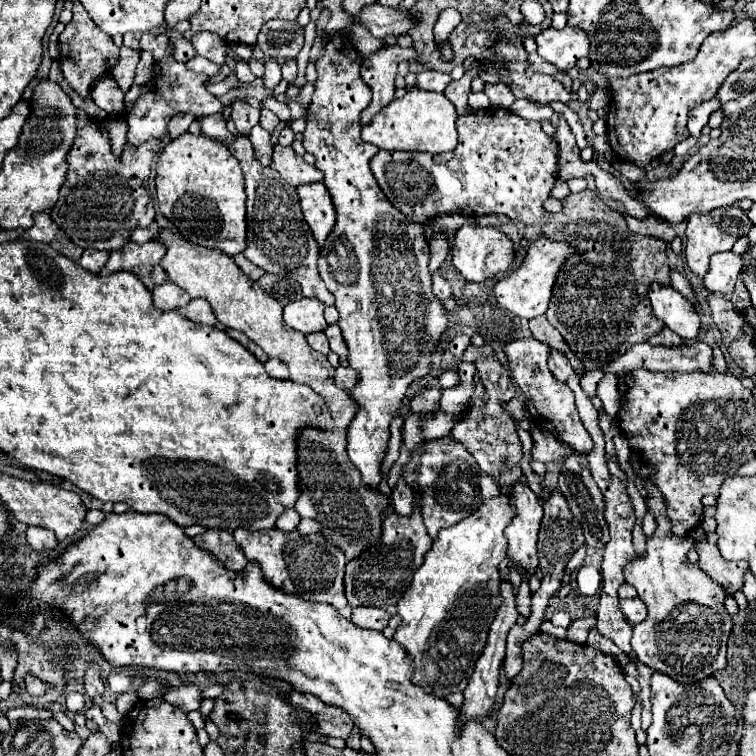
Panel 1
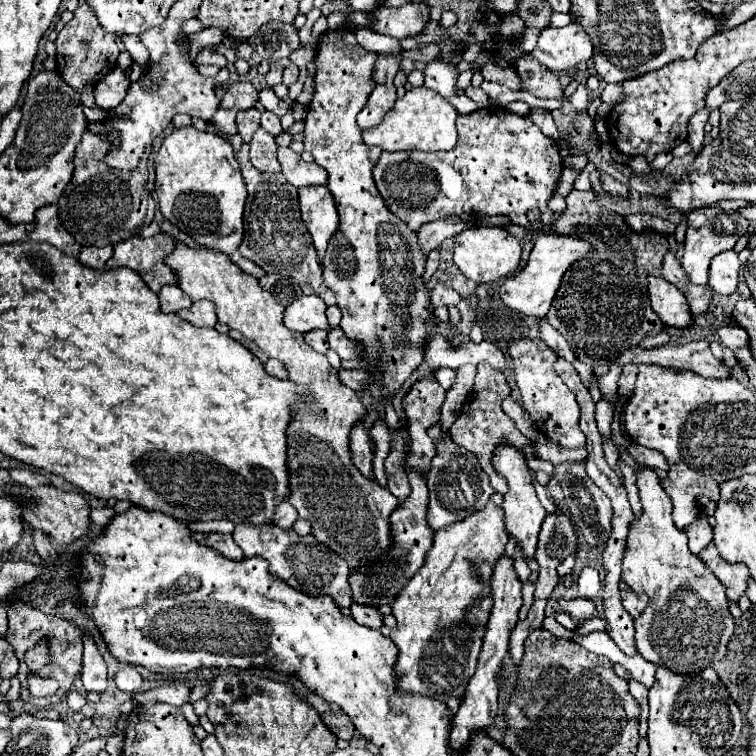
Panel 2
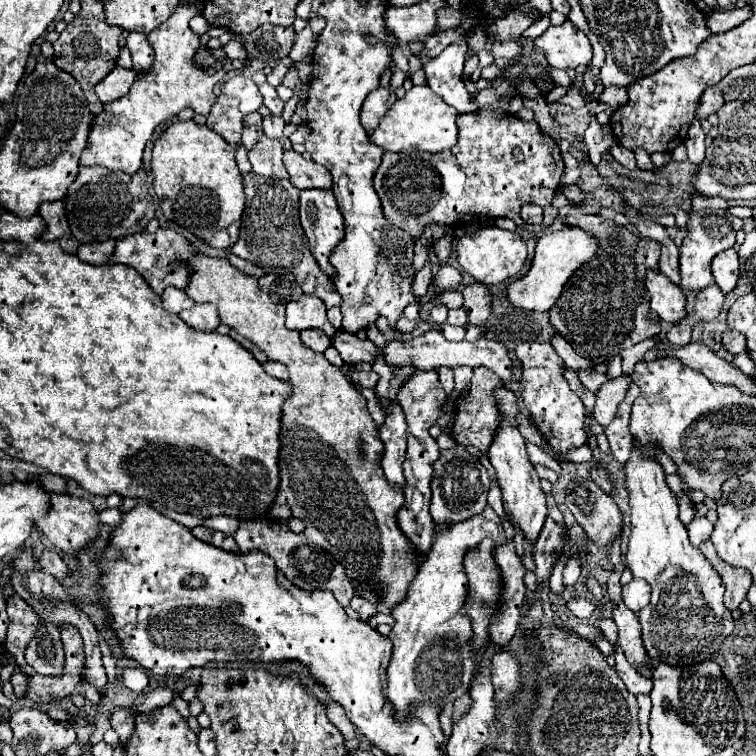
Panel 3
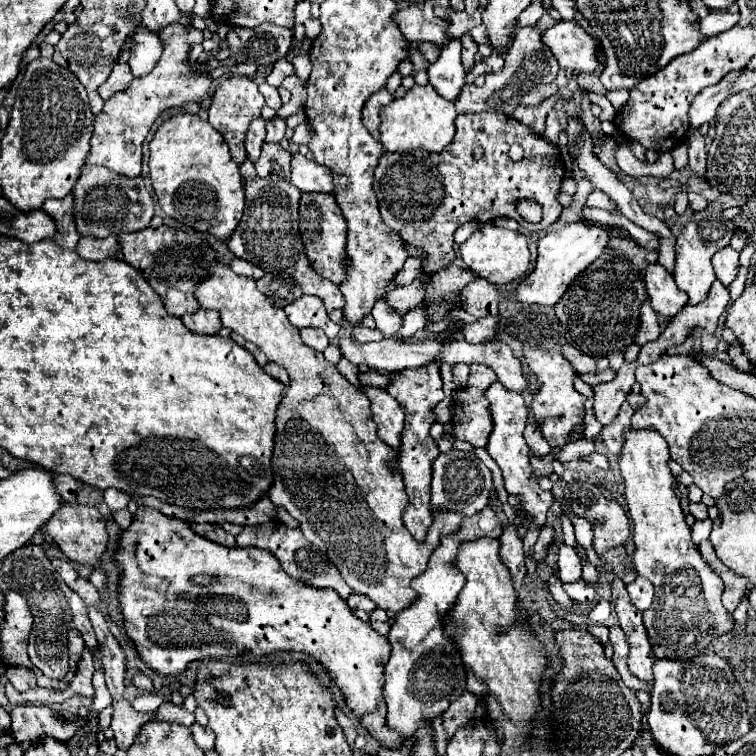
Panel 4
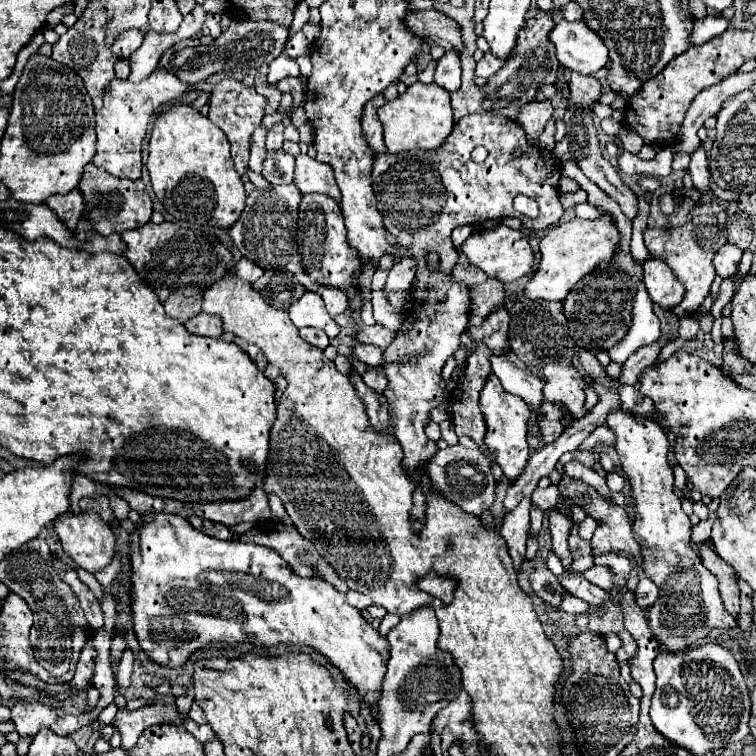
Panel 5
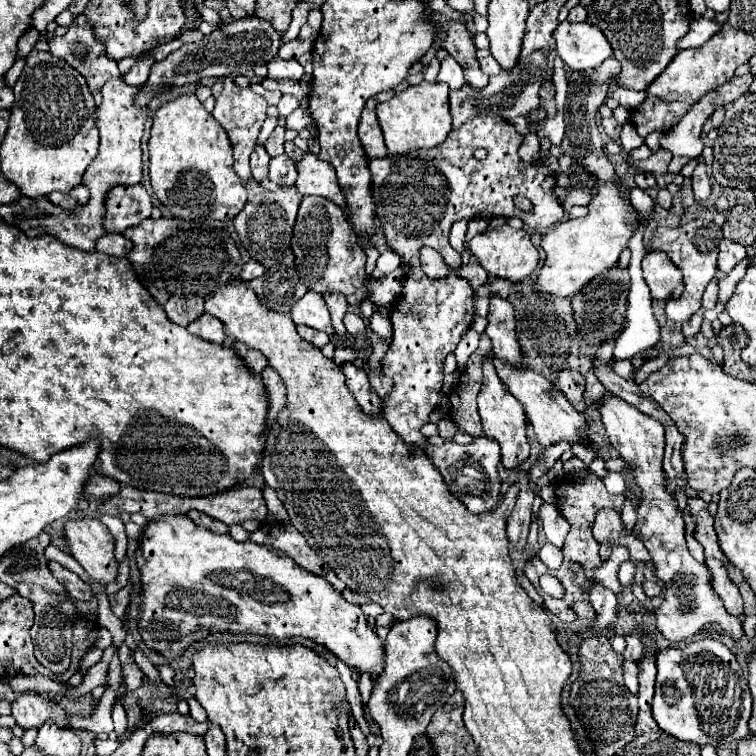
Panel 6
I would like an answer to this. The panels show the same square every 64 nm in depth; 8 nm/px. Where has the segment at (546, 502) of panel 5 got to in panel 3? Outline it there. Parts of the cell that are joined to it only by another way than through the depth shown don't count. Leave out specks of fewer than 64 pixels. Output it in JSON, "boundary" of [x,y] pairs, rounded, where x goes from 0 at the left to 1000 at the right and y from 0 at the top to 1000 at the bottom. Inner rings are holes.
{"boundary":[[[659,513],[656,516],[656,526],[659,526],[659,540],[664,548],[661,556],[661,566],[656,571],[656,579],[646,595],[646,606],[648,614],[656,622],[656,632],[661,638],[664,646],[664,659],[667,659],[667,677],[669,677],[669,688],[677,696],[685,696],[693,706],[693,712],[706,720],[709,709],[714,706],[720,688],[722,688],[722,656],[714,648],[714,632],[704,616],[704,611],[698,608],[698,598],[693,590],[693,579],[685,571],[685,561],[683,561],[683,548],[685,548],[685,537],[683,537],[683,521],[669,516],[669,513]]]}

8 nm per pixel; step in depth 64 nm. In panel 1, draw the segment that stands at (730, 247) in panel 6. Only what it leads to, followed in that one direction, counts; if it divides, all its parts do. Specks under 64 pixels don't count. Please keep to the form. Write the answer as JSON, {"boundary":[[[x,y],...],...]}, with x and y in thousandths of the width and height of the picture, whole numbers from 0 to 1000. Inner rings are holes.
{"boundary":[[[950,333],[939,341],[939,357],[929,376],[944,389],[968,389],[974,368],[981,357],[981,341],[971,333]]]}

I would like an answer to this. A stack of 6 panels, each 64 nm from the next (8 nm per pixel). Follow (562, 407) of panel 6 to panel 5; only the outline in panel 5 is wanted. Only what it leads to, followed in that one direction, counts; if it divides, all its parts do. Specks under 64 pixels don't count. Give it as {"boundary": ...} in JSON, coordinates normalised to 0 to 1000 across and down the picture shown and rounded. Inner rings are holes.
{"boundary":[[[680,466],[651,468],[648,481],[651,481],[651,492],[659,497],[667,516],[675,521],[685,521],[701,537],[701,542],[712,545],[714,532],[717,532],[720,505],[712,497],[706,497],[685,476],[685,471]]]}

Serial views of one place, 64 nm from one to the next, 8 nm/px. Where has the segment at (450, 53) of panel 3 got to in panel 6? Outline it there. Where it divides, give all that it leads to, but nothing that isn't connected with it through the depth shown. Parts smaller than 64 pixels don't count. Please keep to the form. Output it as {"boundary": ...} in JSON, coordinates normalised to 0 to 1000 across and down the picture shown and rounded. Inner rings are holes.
{"boundary":[[[590,74],[590,77],[582,82],[579,108],[590,108],[598,119],[606,119],[606,116],[614,111],[611,87],[608,87],[598,74]]]}

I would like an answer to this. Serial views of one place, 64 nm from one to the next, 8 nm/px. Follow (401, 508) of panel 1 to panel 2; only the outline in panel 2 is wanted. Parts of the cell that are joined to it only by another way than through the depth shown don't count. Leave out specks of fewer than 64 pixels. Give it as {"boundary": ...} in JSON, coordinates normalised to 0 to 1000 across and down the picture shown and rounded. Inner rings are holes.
{"boundary":[[[526,566],[524,571],[516,571],[519,577],[519,593],[516,601],[511,606],[511,627],[513,627],[513,648],[526,659],[526,664],[532,667],[534,659],[542,656],[542,640],[540,640],[540,630],[534,624],[534,619],[529,616],[529,611],[534,608],[534,577],[532,569]]]}

